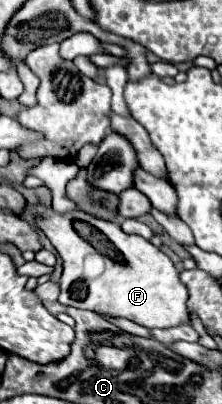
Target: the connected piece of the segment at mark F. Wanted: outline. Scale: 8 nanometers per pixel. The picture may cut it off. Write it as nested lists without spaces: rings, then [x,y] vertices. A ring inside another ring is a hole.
[[[37,207],[35,217],[37,217],[37,225],[43,229],[43,233],[49,237],[49,241],[53,243],[53,247],[59,251],[59,255],[63,259],[63,283],[59,281],[59,285],[61,285],[59,301],[63,305],[71,305],[77,309],[89,309],[95,313],[105,313],[105,315],[115,315],[115,317],[127,317],[147,329],[157,329],[157,327],[167,329],[167,327],[177,327],[181,323],[189,323],[189,313],[187,313],[189,291],[187,291],[187,287],[183,287],[183,283],[179,279],[179,271],[175,269],[173,261],[161,249],[157,249],[151,241],[147,241],[143,237],[127,235],[125,231],[121,231],[121,227],[117,223],[111,223],[105,219],[95,219],[83,211],[71,211],[67,215],[59,215],[53,209]],[[73,221],[87,221],[89,225],[99,229],[113,243],[113,247],[117,249],[117,253],[121,255],[123,261],[117,263],[111,257],[99,253],[93,245],[89,245],[73,229]]]

